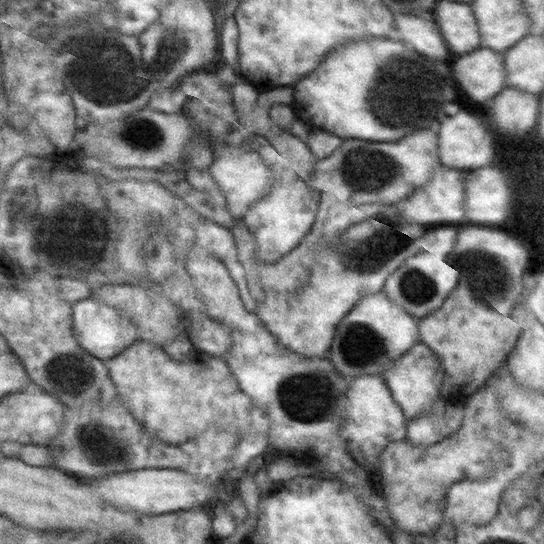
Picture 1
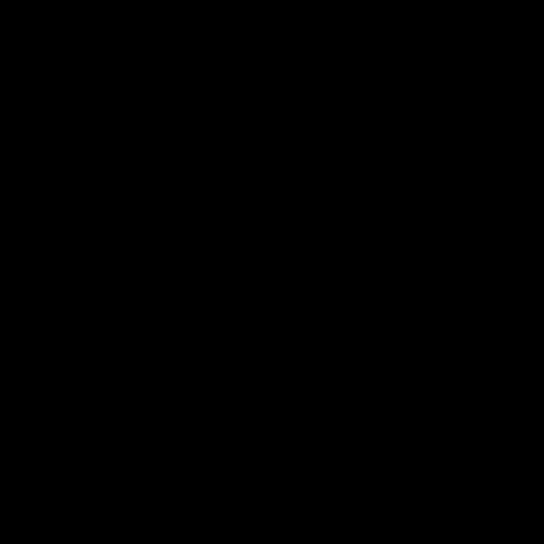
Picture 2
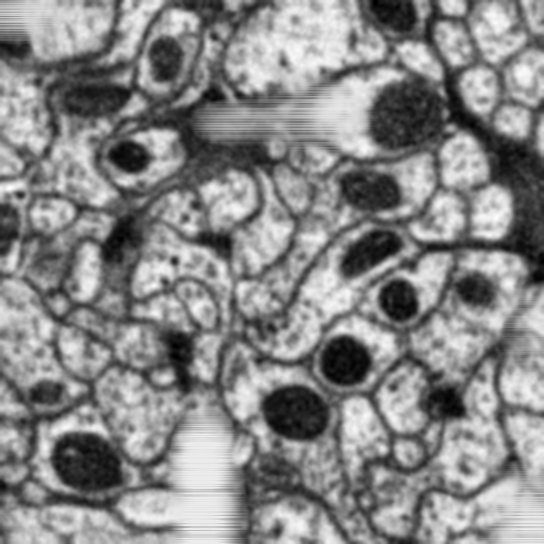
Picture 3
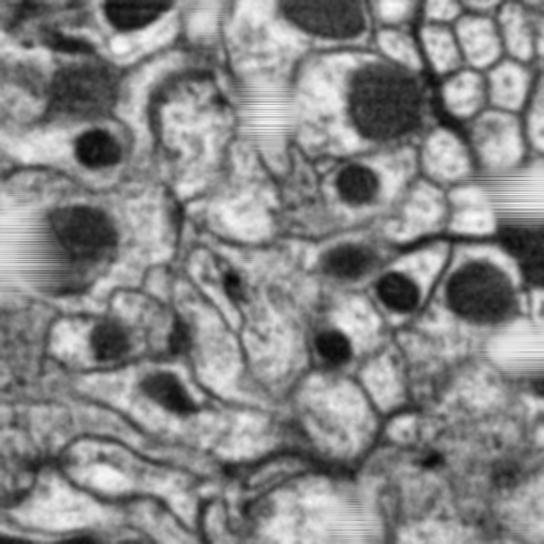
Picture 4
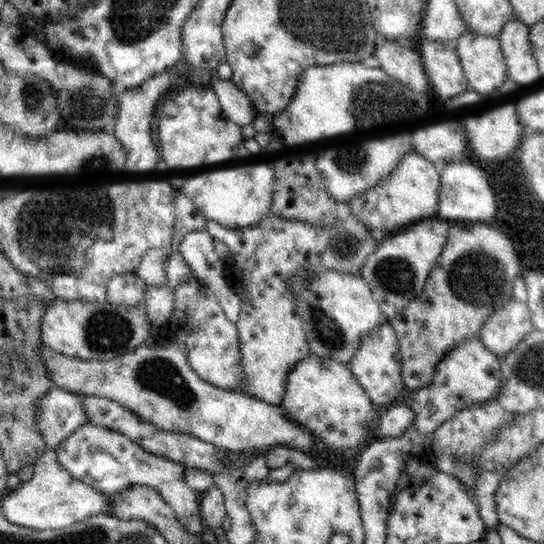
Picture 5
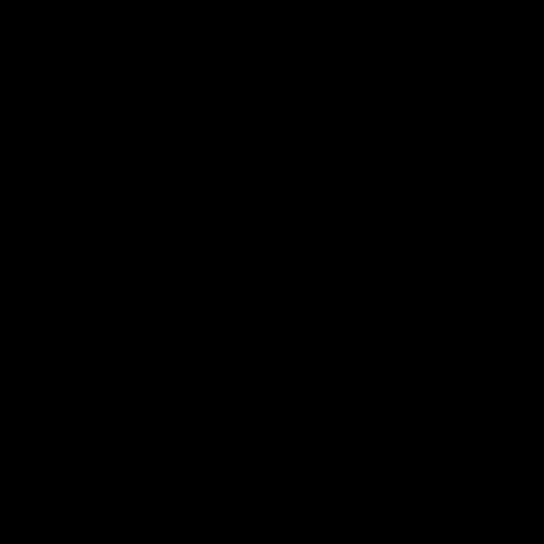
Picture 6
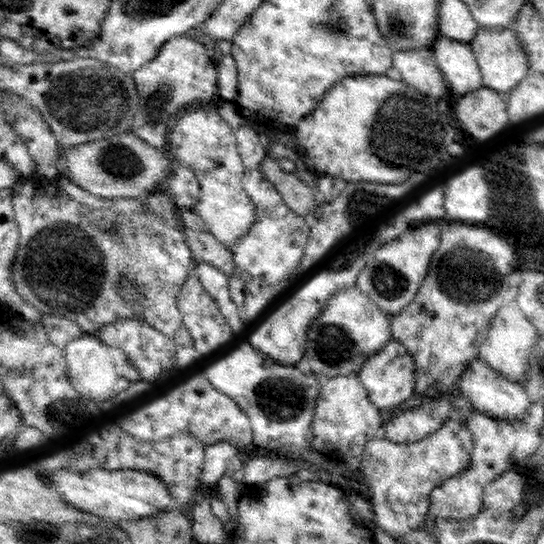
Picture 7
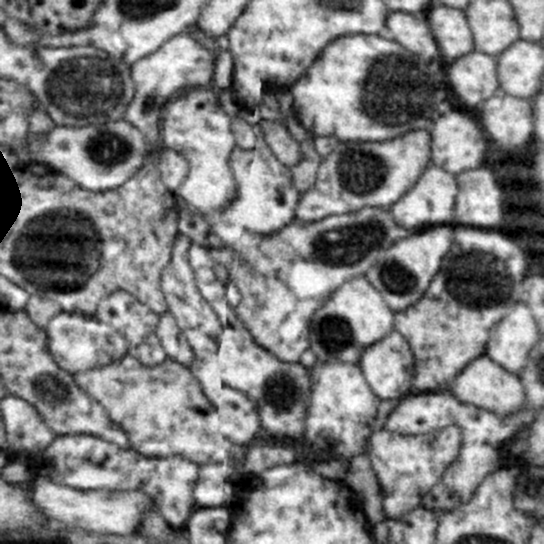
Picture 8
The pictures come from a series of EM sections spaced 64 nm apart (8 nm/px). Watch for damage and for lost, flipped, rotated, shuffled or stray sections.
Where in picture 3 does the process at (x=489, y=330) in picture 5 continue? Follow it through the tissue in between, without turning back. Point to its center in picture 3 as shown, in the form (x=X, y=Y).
(x=524, y=376)

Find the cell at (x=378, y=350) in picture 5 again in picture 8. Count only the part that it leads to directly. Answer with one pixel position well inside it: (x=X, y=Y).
(x=390, y=367)

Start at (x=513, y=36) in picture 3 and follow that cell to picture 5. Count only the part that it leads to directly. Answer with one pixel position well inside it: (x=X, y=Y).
(x=482, y=58)

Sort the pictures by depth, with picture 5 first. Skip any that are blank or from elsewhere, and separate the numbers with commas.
5, 4, 8, 7, 1, 3

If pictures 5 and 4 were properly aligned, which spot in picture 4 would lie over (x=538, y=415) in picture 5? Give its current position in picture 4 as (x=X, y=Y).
(x=540, y=422)

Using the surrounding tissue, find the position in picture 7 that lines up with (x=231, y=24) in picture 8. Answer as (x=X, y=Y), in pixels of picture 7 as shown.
(x=232, y=33)

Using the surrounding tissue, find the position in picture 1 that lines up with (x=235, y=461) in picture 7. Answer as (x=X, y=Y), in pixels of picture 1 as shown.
(x=258, y=460)

